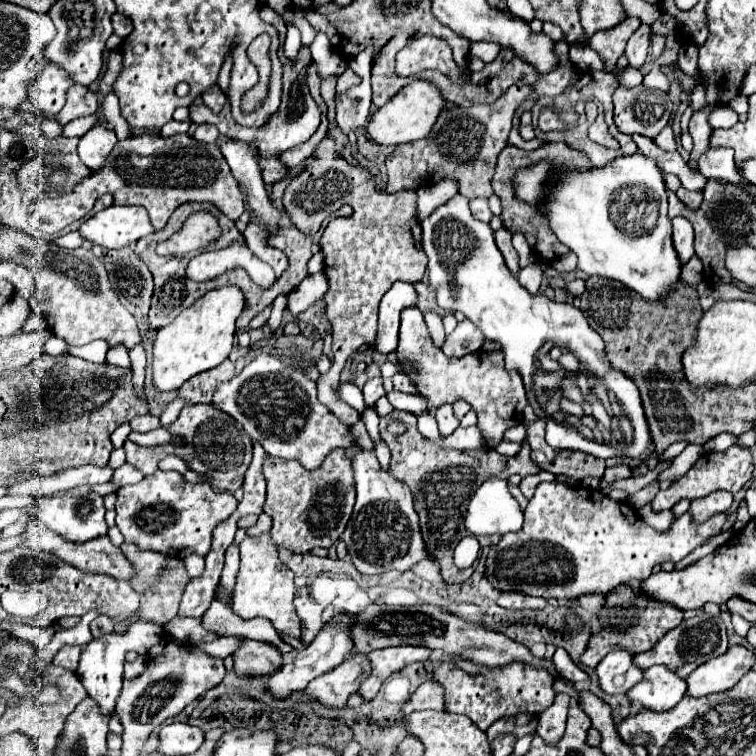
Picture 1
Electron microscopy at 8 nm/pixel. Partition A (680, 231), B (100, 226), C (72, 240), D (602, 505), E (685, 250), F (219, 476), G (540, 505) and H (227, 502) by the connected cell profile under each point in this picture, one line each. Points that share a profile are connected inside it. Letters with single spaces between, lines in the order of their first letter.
A E
B
C
D G
F
H

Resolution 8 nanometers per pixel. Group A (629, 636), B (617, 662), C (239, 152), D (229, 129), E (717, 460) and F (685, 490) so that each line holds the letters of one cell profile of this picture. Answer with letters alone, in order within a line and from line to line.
A
B
C
D
E F

